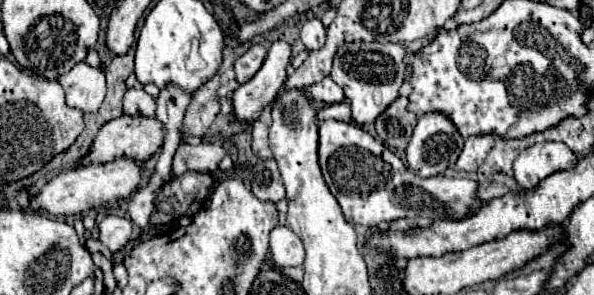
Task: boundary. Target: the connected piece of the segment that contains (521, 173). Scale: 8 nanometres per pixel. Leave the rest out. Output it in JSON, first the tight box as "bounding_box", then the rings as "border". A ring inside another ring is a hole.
{"bounding_box":[515,142,577,188],"border":[[[543,142],[523,150],[515,158],[515,180],[523,188],[535,188],[543,178],[559,170],[571,170],[577,164],[577,156],[561,142]]]}

